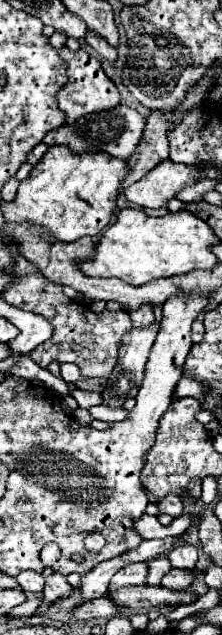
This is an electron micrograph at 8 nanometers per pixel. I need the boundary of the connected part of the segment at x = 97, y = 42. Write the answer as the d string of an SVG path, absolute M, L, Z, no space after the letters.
M89 31L89 33L87 33L87 45L89 45L89 47L93 47L97 55L105 57L105 59L107 59L107 61L111 61L111 63L117 59L117 51L115 51L115 49L113 49L113 47L111 47L111 45L101 37L101 35L97 37L97 33L93 33L93 31Z

